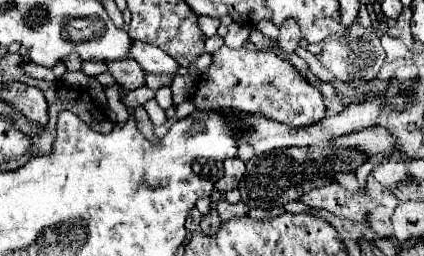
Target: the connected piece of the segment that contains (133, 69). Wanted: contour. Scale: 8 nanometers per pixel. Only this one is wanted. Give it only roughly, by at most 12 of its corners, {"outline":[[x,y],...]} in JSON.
{"outline":[[130,57],[108,63],[124,93],[146,83],[144,69]]}

